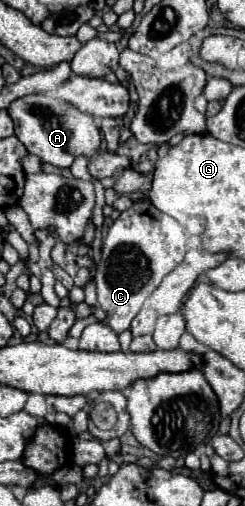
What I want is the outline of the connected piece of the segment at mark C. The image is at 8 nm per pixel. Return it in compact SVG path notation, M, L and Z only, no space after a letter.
M148 198L134 202L134 206L122 212L108 228L102 244L102 262L94 280L98 288L98 306L106 312L106 322L116 334L130 328L132 318L140 312L146 296L184 260L184 254L170 254L182 250L184 244L184 228L174 218L158 212Z

